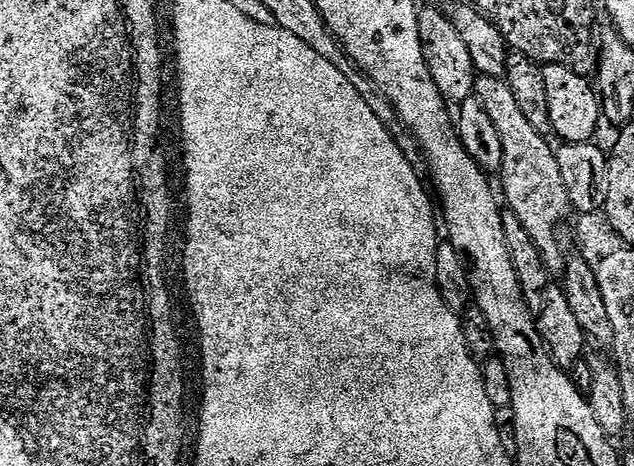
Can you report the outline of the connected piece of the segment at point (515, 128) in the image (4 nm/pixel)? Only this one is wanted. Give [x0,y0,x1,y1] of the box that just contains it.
[473,76,573,278]

